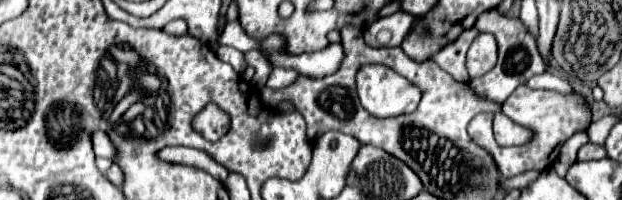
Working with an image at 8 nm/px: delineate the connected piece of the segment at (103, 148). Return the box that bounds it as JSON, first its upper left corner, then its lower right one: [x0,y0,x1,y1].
[93,132,117,160]

